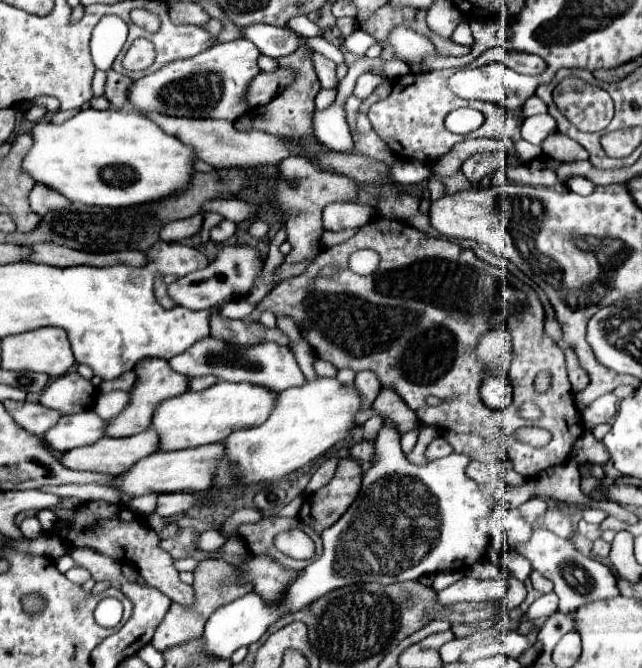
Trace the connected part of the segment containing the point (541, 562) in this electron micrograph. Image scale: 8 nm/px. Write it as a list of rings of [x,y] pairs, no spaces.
[[[534,497],[534,499],[530,499],[530,501],[526,501],[524,505],[518,507],[520,515],[532,525],[534,533],[532,533],[530,541],[520,545],[516,551],[522,553],[538,573],[542,573],[546,579],[550,579],[556,585],[556,595],[560,599],[558,611],[560,613],[572,613],[572,611],[580,609],[582,605],[592,603],[596,599],[618,597],[620,589],[616,585],[616,579],[614,579],[614,575],[610,573],[610,569],[604,563],[582,555],[580,551],[576,551],[576,547],[570,541],[554,537],[554,533],[546,533],[546,529],[538,529],[536,519],[546,511],[546,507],[548,505],[546,505],[546,501],[542,497]]]

